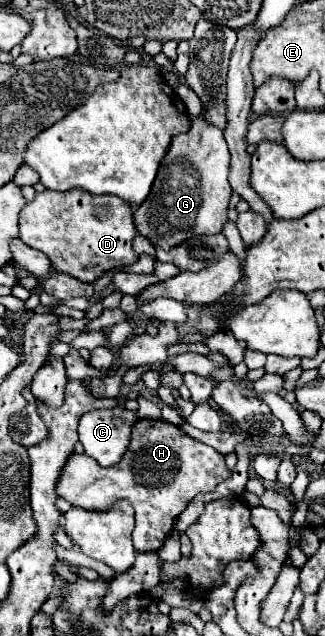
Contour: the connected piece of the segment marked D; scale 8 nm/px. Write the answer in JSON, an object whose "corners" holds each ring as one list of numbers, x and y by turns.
{"corners":[[71,189,63,193,59,191,37,193,35,199,27,203,19,215,19,239,25,245,45,253,55,271,67,273,85,283,93,283,107,269,135,263,139,259,139,255,133,251,135,233,137,229,133,223,133,207,129,203,125,203,115,195,91,195,83,189]]}

